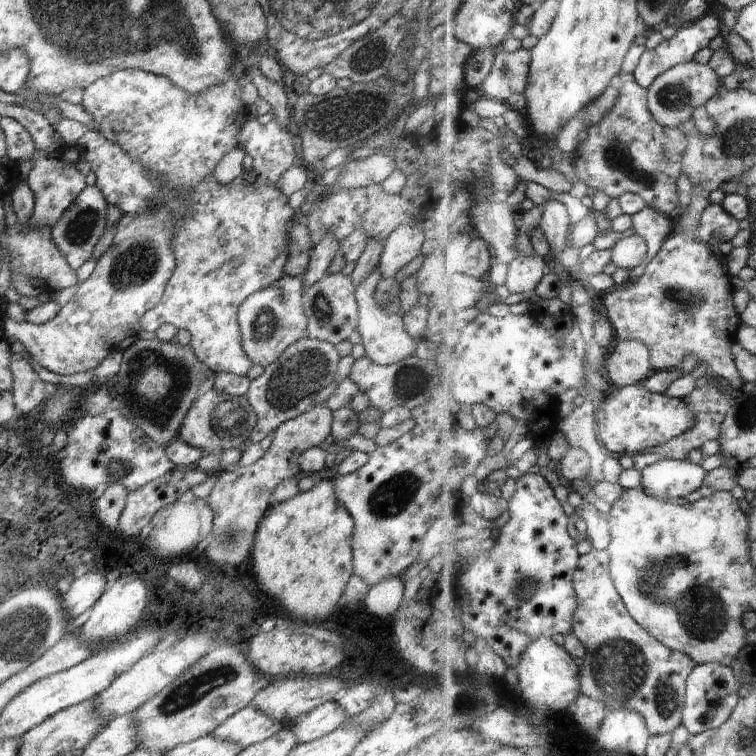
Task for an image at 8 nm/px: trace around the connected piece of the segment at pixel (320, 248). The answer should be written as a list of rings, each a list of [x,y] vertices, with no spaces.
[[[326,233],[324,238],[311,250],[303,277],[304,291],[318,284],[321,278],[328,276],[328,266],[339,247],[340,244],[334,235]]]

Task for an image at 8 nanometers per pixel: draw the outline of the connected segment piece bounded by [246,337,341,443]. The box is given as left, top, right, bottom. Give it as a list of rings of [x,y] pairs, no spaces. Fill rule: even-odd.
[[[306,337],[291,344],[276,362],[264,369],[262,375],[251,380],[246,397],[257,421],[250,433],[249,442],[261,442],[281,424],[304,414],[312,407],[318,392],[332,384],[340,358],[336,345]]]

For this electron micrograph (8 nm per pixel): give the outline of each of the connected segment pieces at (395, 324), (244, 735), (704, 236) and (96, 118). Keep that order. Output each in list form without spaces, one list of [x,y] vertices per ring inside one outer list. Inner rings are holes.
[[[377,267],[359,287],[355,288],[355,297],[358,305],[358,322],[357,329],[361,334],[361,343],[365,348],[365,356],[372,362],[379,365],[391,365],[411,357],[414,354],[422,353],[425,348],[419,345],[408,333],[405,331],[403,318],[400,314],[387,315],[380,310],[379,306],[374,300],[374,291],[378,282],[382,279],[381,272]]]
[[[254,706],[242,708],[239,712],[232,714],[228,720],[221,723],[212,736],[228,742],[236,742],[242,748],[248,748],[252,744],[263,742],[277,734],[280,730],[290,727],[292,722],[276,720],[266,716],[264,712],[256,710]]]
[[[722,204],[708,206],[700,217],[700,240],[717,250],[723,244],[732,242],[740,230],[740,221],[724,210]]]
[[[235,67],[226,72],[223,81],[209,86],[206,91],[190,94],[169,78],[140,69],[124,69],[87,86],[81,105],[91,114],[93,128],[106,140],[119,144],[134,162],[141,164],[150,178],[159,183],[177,185],[180,192],[188,193],[200,181],[213,175],[216,165],[226,153],[240,146],[239,134],[248,115],[243,88],[238,84],[240,74]]]

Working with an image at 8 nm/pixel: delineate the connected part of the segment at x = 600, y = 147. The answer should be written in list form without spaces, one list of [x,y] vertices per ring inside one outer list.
[[[622,74],[622,98],[616,106],[616,110],[604,120],[600,126],[594,126],[590,130],[588,142],[580,148],[580,158],[576,162],[580,182],[586,182],[588,194],[595,194],[598,190],[608,194],[611,198],[621,197],[626,193],[639,194],[646,199],[650,207],[663,212],[665,215],[675,217],[676,208],[681,204],[681,190],[678,190],[678,180],[682,176],[682,164],[684,164],[684,152],[686,146],[690,146],[690,138],[680,128],[666,128],[660,126],[660,122],[652,116],[648,106],[649,89],[638,84],[634,74]]]

